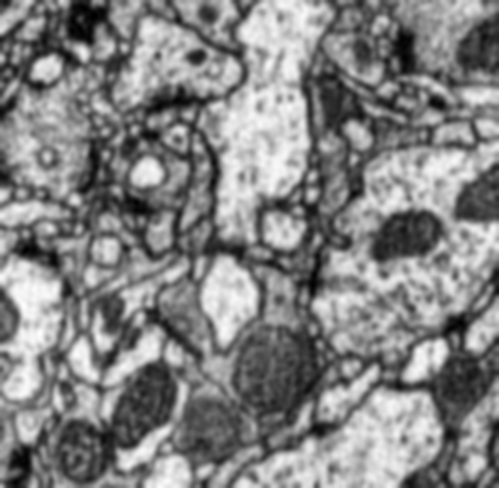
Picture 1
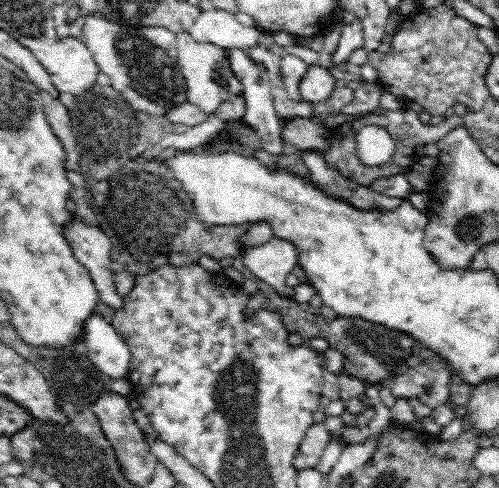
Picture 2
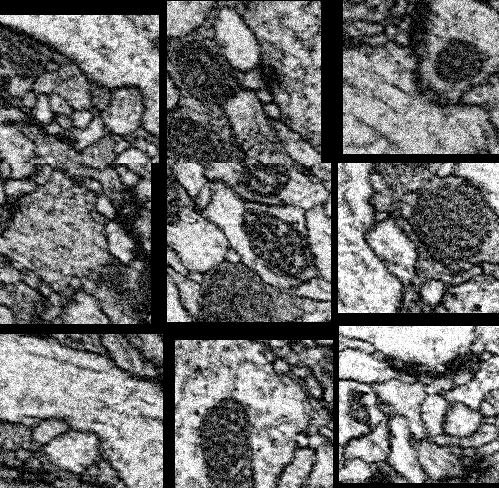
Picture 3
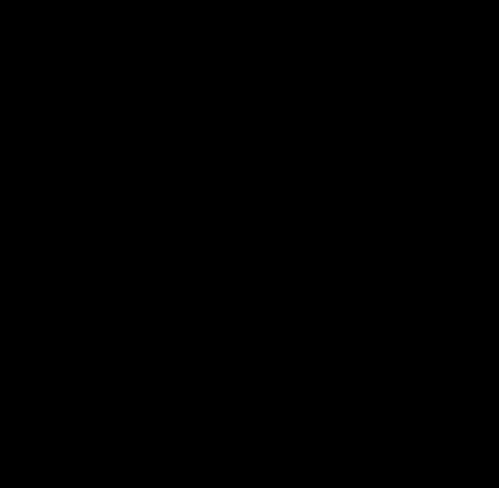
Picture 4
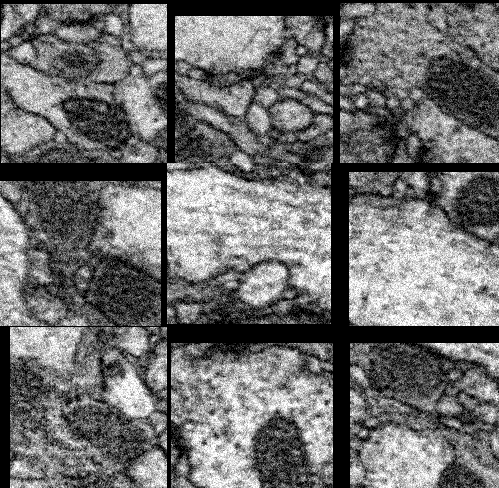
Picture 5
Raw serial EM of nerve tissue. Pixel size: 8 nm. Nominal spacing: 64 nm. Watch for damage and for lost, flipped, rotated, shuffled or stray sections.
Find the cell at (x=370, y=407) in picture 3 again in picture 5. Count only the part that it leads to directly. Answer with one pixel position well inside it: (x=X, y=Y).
(x=151, y=104)

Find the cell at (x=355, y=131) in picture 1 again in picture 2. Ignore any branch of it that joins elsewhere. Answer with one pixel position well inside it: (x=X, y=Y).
(x=334, y=361)

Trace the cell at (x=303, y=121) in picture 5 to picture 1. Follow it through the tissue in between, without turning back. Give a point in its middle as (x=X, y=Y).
(x=106, y=248)

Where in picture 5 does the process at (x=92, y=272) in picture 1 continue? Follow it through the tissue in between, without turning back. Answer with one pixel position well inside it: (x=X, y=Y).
(x=258, y=119)

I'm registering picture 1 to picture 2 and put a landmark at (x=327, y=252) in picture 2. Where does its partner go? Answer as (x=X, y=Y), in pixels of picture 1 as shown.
(x=259, y=186)

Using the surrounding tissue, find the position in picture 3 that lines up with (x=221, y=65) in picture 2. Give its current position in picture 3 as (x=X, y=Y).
(x=363, y=406)

